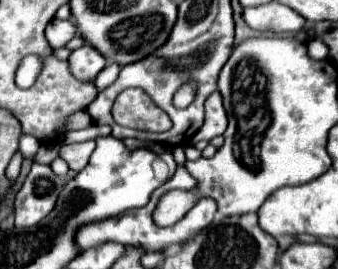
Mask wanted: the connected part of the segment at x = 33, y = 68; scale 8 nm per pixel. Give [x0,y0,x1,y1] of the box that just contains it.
[16,54,44,88]

